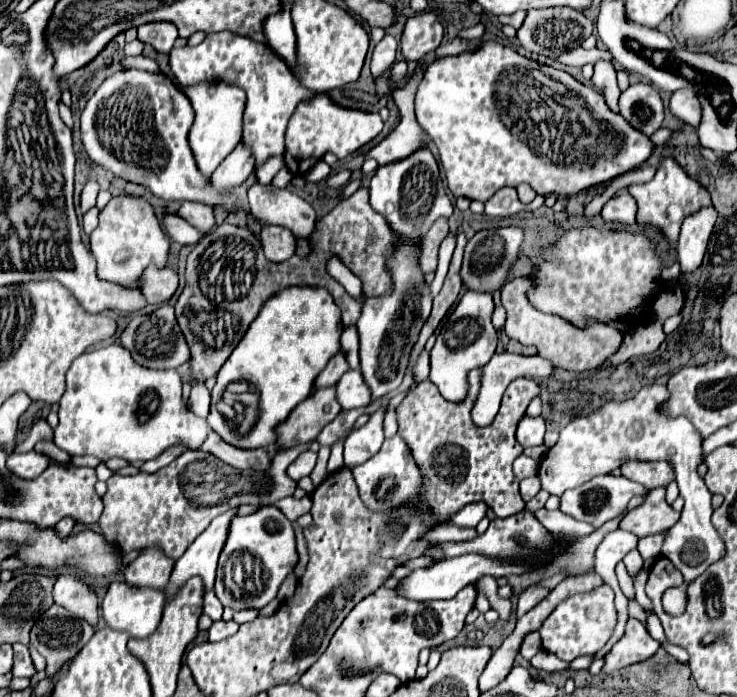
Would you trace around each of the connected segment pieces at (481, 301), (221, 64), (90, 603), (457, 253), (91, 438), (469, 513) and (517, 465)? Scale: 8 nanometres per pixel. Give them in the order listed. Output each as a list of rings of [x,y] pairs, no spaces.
[[[468,290],[448,320],[444,322],[444,330],[436,336],[436,344],[430,352],[430,376],[428,380],[440,390],[440,394],[450,402],[462,402],[468,394],[468,372],[474,368],[482,368],[488,364],[492,354],[496,352],[498,332],[494,330],[490,316],[494,312],[494,302],[488,292]]]
[[[232,32],[208,34],[204,42],[194,48],[172,48],[168,64],[178,82],[184,86],[192,86],[202,80],[222,80],[232,82],[246,92],[248,100],[244,112],[242,142],[252,148],[256,166],[260,166],[270,156],[284,154],[284,132],[290,116],[300,102],[308,102],[316,96],[312,90],[300,84],[288,64],[280,56],[276,56],[272,48]]]
[[[60,574],[54,584],[54,602],[64,606],[66,610],[74,612],[76,616],[84,618],[88,624],[96,628],[98,624],[98,598],[96,592],[88,588],[78,576],[74,574]]]
[[[458,230],[456,234],[456,248],[454,248],[454,256],[452,256],[452,262],[450,262],[450,270],[448,270],[448,276],[444,280],[444,286],[440,290],[440,294],[434,298],[434,308],[432,308],[432,314],[430,318],[426,320],[422,332],[420,332],[420,338],[414,346],[410,355],[410,363],[408,370],[414,366],[420,350],[424,348],[428,336],[436,330],[436,326],[440,324],[440,320],[444,318],[444,314],[450,310],[450,306],[456,302],[458,294],[460,294],[460,286],[462,286],[462,280],[460,280],[460,266],[462,266],[462,252],[464,252],[464,246],[466,246],[466,236],[462,230]]]
[[[120,344],[84,352],[66,374],[66,392],[60,400],[60,422],[54,428],[54,444],[68,452],[92,454],[106,462],[112,456],[128,462],[148,462],[170,446],[200,450],[208,438],[208,422],[184,406],[182,380],[176,370],[148,370],[132,360]]]
[[[474,502],[472,506],[464,506],[464,510],[452,516],[452,524],[462,528],[476,528],[478,522],[486,516],[486,510],[488,506],[484,502]]]
[[[518,456],[514,460],[514,474],[518,480],[524,480],[524,478],[530,478],[530,476],[536,476],[538,474],[538,462],[528,458],[528,456]]]

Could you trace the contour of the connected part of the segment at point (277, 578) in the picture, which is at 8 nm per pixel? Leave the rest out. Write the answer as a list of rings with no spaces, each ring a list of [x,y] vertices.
[[[264,506],[250,516],[236,516],[228,542],[220,554],[214,594],[232,610],[260,610],[278,594],[284,578],[294,570],[298,552],[294,542],[288,542],[286,516],[274,508]]]

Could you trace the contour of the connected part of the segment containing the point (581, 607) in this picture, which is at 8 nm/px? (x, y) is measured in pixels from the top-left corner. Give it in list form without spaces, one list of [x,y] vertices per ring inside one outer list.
[[[608,584],[592,590],[592,594],[576,594],[568,600],[560,602],[554,612],[542,622],[540,638],[544,652],[558,656],[560,660],[572,662],[584,654],[596,654],[612,636],[616,626],[616,608],[614,608],[614,592]]]

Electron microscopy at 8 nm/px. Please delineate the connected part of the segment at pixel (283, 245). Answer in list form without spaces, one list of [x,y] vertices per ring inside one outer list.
[[[262,226],[262,248],[270,262],[284,262],[296,252],[296,238],[284,226]]]

